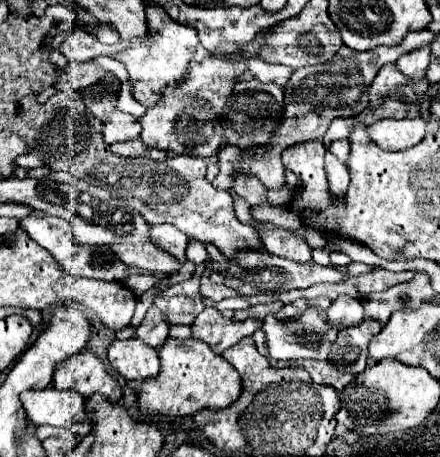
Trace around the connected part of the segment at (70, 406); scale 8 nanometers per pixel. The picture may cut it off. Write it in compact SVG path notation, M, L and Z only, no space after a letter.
M56 387L24 391L20 395L28 419L34 425L64 427L76 437L90 433L90 419L84 409L86 397L76 391L60 391Z

